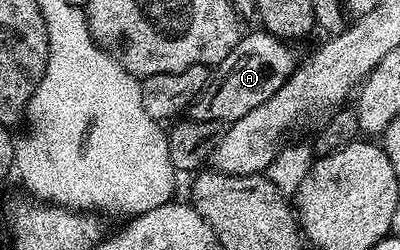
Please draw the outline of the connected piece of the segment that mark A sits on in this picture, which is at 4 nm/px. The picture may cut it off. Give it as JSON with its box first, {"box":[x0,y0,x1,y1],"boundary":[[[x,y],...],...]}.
{"box":[187,32,299,123],"boundary":[[[246,32],[236,47],[212,70],[207,86],[197,100],[189,106],[187,113],[194,121],[224,121],[232,123],[243,119],[247,111],[255,111],[259,103],[267,103],[290,75],[297,70],[299,56],[288,41],[282,41],[274,33]]]}

